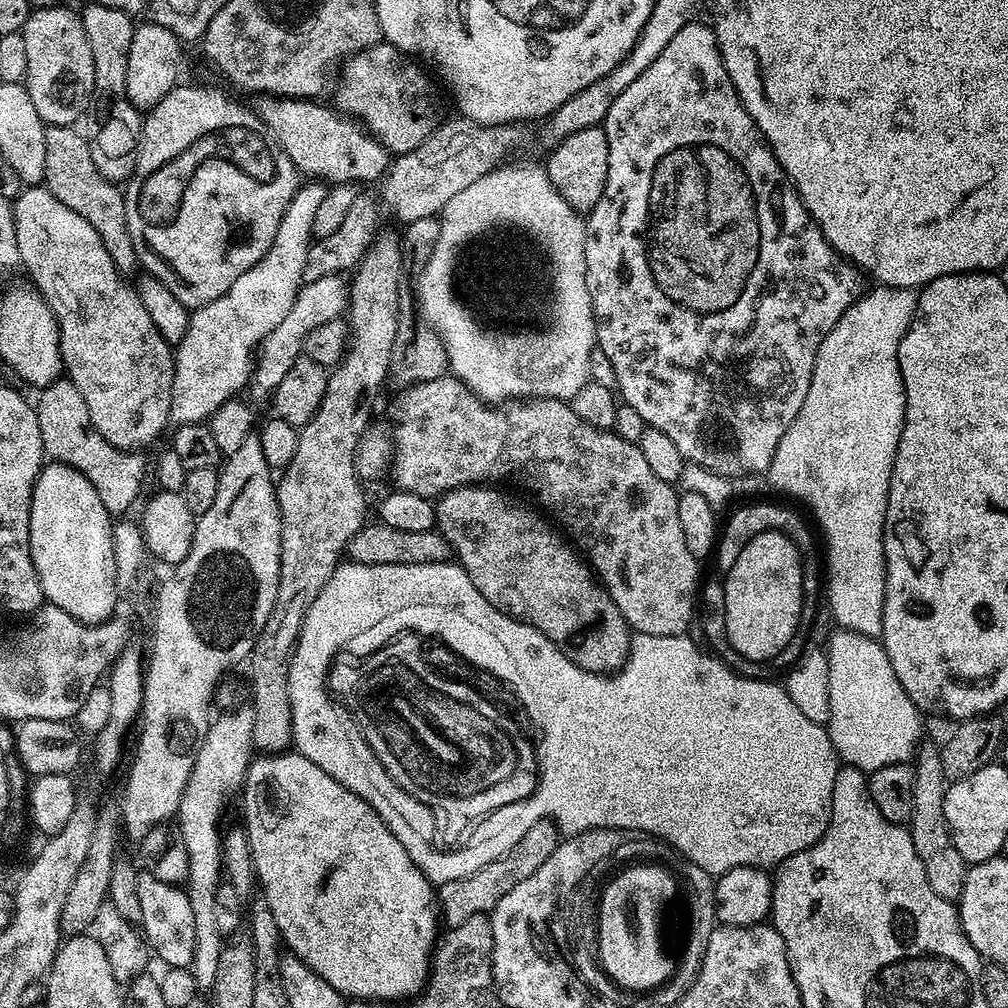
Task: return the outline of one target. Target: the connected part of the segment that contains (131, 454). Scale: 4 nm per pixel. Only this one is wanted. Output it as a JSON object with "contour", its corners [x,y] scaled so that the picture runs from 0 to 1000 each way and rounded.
{"contour":[[[55,377],[54,380],[39,386],[38,393],[40,398],[35,398],[34,404],[38,415],[38,427],[42,427],[45,453],[49,457],[77,466],[77,470],[81,470],[81,474],[85,474],[85,478],[89,478],[89,482],[97,486],[97,494],[101,494],[101,502],[105,502],[108,512],[119,514],[129,509],[127,507],[134,502],[135,495],[139,492],[139,483],[143,480],[143,456],[139,453],[142,451],[135,446],[113,442],[105,438],[101,431],[97,431],[93,419],[89,419],[89,407],[85,407],[85,399],[81,399],[81,391],[77,391],[77,383],[73,383],[70,377]]]}

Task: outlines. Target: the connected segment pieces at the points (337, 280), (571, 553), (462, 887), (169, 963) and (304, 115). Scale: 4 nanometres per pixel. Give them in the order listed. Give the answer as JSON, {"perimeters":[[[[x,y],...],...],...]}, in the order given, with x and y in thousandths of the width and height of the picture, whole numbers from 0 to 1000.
{"perimeters":[[[[340,273],[315,276],[315,280],[302,282],[288,306],[287,312],[268,331],[264,331],[256,346],[256,356],[252,361],[252,372],[248,377],[248,387],[254,393],[265,394],[274,388],[276,379],[284,375],[284,367],[299,356],[302,348],[302,336],[312,323],[319,323],[319,319],[336,317],[342,313],[345,305],[346,283]]],[[[463,480],[440,489],[431,500],[433,524],[447,540],[451,555],[462,565],[464,575],[470,577],[482,597],[511,615],[530,621],[530,625],[539,629],[541,635],[550,637],[550,641],[577,665],[607,669],[618,663],[627,643],[628,628],[602,583],[589,574],[586,563],[576,555],[572,545],[555,527],[544,525],[541,513],[531,503],[511,500],[492,484],[495,483]]],[[[537,813],[535,817],[526,819],[522,828],[515,835],[510,835],[510,839],[502,843],[502,847],[478,859],[478,863],[466,867],[466,871],[450,871],[450,875],[436,878],[435,905],[439,916],[441,913],[444,921],[453,921],[458,919],[458,915],[462,915],[462,911],[470,911],[470,907],[487,906],[494,895],[502,891],[502,887],[506,887],[506,883],[510,883],[514,875],[518,875],[518,871],[526,871],[526,867],[530,867],[530,863],[534,863],[534,859],[538,859],[538,855],[542,855],[546,847],[550,847],[557,832],[556,824],[547,813]]],[[[150,867],[136,868],[137,895],[141,898],[138,920],[147,939],[167,960],[187,960],[192,950],[192,903],[188,903],[186,884],[161,875]]],[[[259,94],[252,110],[266,126],[274,142],[278,144],[293,165],[295,172],[306,177],[316,177],[326,184],[347,183],[357,179],[373,179],[384,172],[387,152],[364,127],[338,113],[332,106],[320,107],[310,97],[279,97]]]]}

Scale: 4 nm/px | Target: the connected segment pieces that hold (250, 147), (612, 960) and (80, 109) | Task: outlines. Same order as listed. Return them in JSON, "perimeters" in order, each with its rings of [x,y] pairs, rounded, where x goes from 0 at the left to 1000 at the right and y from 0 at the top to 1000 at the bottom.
{"perimeters":[[[[220,123],[200,131],[192,139],[188,139],[185,145],[181,145],[173,155],[165,155],[161,163],[153,165],[149,171],[143,171],[135,190],[135,210],[139,212],[141,218],[169,216],[177,204],[177,192],[181,192],[181,187],[187,181],[187,175],[204,173],[204,169],[208,167],[218,169],[222,159],[242,165],[254,175],[274,173],[266,141],[262,139],[263,134],[254,131],[250,125],[238,125],[238,123]]],[[[635,857],[632,859],[632,861],[625,861],[622,863],[622,865],[613,866],[612,869],[608,871],[607,876],[605,876],[605,877],[600,876],[598,878],[597,884],[595,886],[595,935],[593,938],[593,947],[595,950],[595,959],[599,961],[600,967],[602,967],[604,969],[604,971],[606,971],[608,973],[608,975],[616,982],[622,982],[624,985],[627,985],[627,986],[643,986],[643,985],[646,985],[648,982],[651,982],[649,980],[653,979],[654,976],[660,975],[659,977],[662,977],[664,975],[664,973],[666,973],[668,971],[673,952],[672,952],[672,949],[669,947],[669,944],[668,944],[668,948],[667,948],[667,892],[669,892],[671,889],[671,877],[672,877],[672,881],[673,881],[673,873],[672,873],[672,870],[670,868],[668,868],[668,866],[667,866],[667,869],[665,866],[662,865],[661,862],[654,861],[654,859],[651,857]]],[[[37,8],[28,16],[23,36],[26,42],[24,79],[34,109],[45,124],[74,124],[93,99],[93,58],[78,15],[67,8]]]]}

